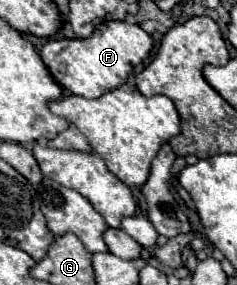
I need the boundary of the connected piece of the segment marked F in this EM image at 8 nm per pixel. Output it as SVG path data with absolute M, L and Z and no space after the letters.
M102 22L96 26L94 34L86 40L62 38L50 40L42 46L40 56L44 64L50 68L56 82L66 88L70 94L84 96L84 98L100 98L110 90L120 88L136 64L144 62L150 56L154 42L148 32L144 32L138 24L128 22Z

